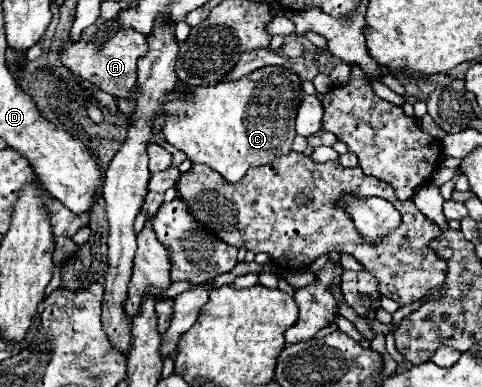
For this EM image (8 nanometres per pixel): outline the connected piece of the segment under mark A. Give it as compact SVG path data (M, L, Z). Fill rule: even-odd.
M124 30L118 32L116 36L112 36L112 40L104 40L104 48L98 50L100 40L104 40L104 32L98 32L98 36L92 42L66 42L66 48L60 52L62 64L74 72L80 78L90 80L92 84L96 84L100 90L108 92L114 98L134 98L134 90L136 90L136 72L138 72L138 60L146 56L148 50L148 42L146 36L140 36L138 32L132 30Z

